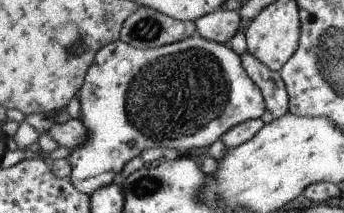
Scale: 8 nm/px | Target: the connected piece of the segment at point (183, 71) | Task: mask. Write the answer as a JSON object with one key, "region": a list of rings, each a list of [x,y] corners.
{"region":[[[197,33],[179,42],[145,50],[139,50],[138,48],[121,42],[119,39],[101,47],[96,52],[92,63],[88,66],[77,96],[80,102],[81,113],[81,116],[77,119],[80,120],[87,129],[87,138],[81,146],[74,148],[71,155],[65,159],[68,161],[71,168],[69,176],[70,183],[76,187],[76,191],[80,191],[80,193],[84,193],[84,195],[88,196],[90,196],[90,193],[94,193],[96,189],[100,189],[100,187],[105,187],[116,181],[124,163],[130,161],[132,157],[139,156],[140,151],[143,149],[167,147],[175,149],[179,154],[185,154],[188,149],[208,147],[211,143],[220,139],[221,135],[231,127],[234,127],[240,122],[260,118],[265,112],[265,105],[264,101],[262,101],[262,95],[260,95],[260,89],[258,89],[258,86],[245,74],[241,66],[239,55],[237,55],[229,45],[208,41],[200,37]]]}

